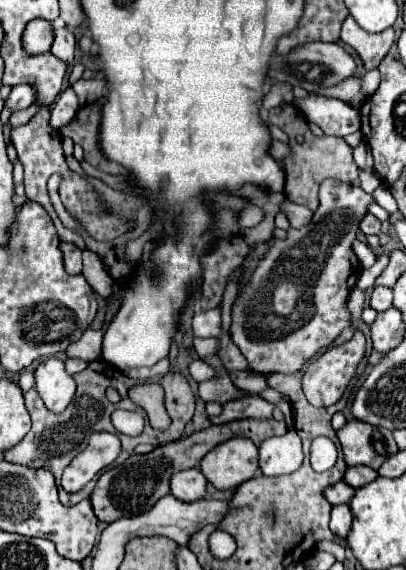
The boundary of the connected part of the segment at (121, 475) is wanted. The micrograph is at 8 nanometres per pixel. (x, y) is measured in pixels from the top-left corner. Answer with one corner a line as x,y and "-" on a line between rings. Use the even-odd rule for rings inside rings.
242,419
242,421
230,421
224,425
210,425
208,429
196,431
186,439
178,439
172,443
166,443
162,447
152,449
144,455
132,455
122,465
116,465
102,473
102,477
96,483
94,493
90,495
94,513
100,521
112,523
122,517
136,517
146,513
158,499
162,499
166,493
170,493
170,477
178,471
186,471
192,467
198,467
202,457
214,449
216,445
232,439
232,437
248,437
254,441
254,445
260,445
264,439
274,435
284,435
288,431
286,423
276,419

